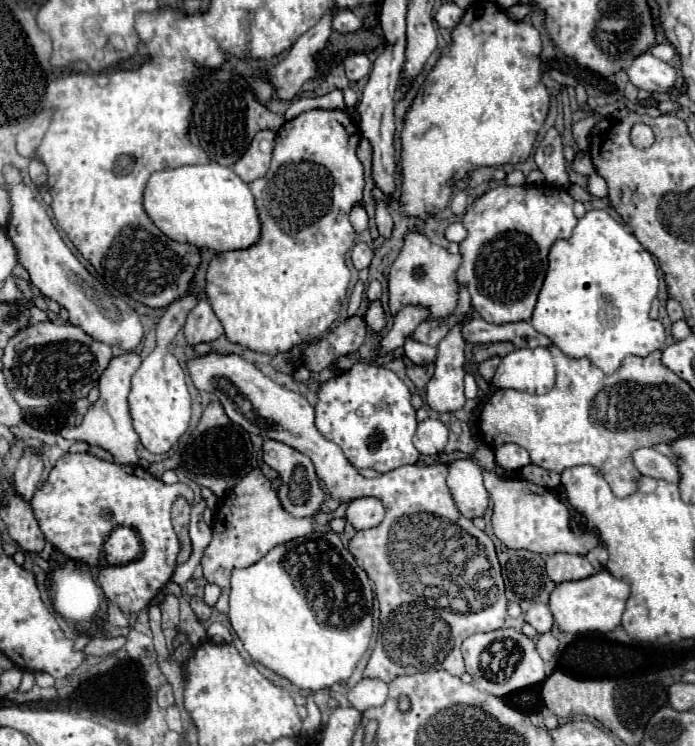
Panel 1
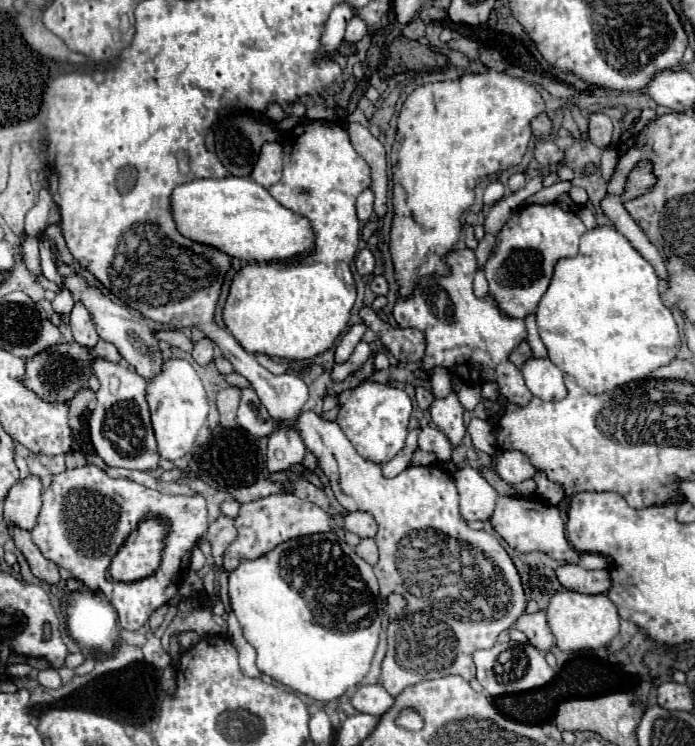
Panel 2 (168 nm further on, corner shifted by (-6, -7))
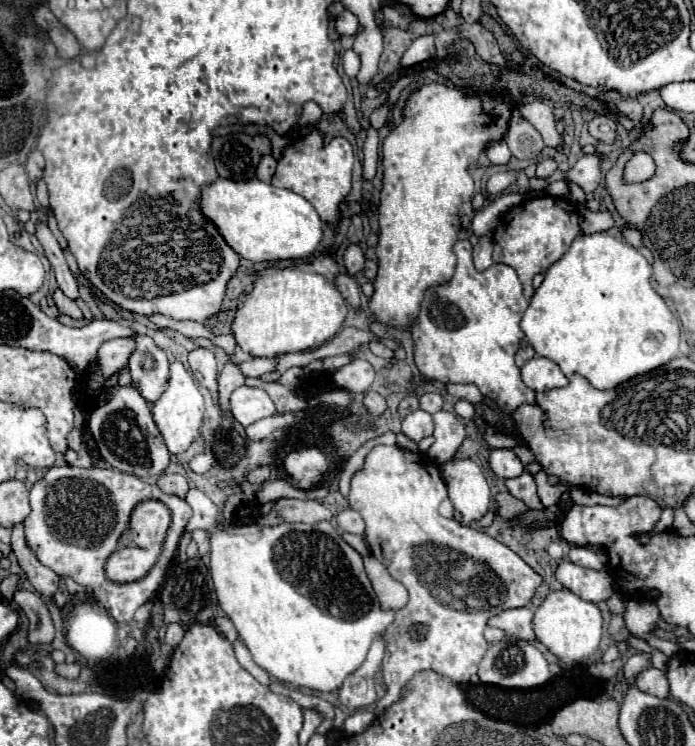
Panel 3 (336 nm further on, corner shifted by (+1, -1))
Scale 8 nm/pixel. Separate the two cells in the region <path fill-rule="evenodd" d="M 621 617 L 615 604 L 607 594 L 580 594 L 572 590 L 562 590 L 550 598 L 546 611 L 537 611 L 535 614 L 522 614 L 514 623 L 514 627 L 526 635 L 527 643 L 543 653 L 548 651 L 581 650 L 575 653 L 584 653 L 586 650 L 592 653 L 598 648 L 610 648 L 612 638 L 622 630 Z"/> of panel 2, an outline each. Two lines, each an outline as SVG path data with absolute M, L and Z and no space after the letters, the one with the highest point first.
M564 589L550 598L545 614L555 638L555 648L564 652L581 650L575 653L584 653L589 650L593 653L598 648L610 648L612 638L623 628L618 610L607 594L588 595Z
M545 611L535 614L522 614L514 623L514 627L526 635L527 643L543 653L554 650L555 638L548 627Z

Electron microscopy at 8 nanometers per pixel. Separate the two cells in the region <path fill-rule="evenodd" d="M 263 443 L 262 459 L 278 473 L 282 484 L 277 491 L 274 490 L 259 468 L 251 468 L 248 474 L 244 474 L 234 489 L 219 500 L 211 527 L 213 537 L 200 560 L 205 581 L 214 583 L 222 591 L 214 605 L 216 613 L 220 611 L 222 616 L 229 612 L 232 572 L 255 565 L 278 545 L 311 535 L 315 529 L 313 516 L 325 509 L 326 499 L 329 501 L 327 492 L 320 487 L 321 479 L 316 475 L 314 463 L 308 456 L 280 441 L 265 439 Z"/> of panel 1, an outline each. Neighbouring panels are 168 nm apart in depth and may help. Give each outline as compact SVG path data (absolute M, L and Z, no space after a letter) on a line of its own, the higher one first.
M265 439L263 442L262 459L266 465L269 465L278 473L278 477L282 484L277 489L277 497L285 509L292 517L297 518L313 518L318 512L325 509L324 501L329 501L327 492L320 487L321 479L316 475L316 470L312 460L304 453L292 449L285 443L280 441L273 441L272 439Z
M251 468L240 478L238 484L221 497L215 510L215 522L211 527L212 540L204 549L200 565L207 583L220 587L222 595L214 608L216 613L226 616L229 612L231 576L235 569L245 569L255 565L271 549L278 545L312 534L315 529L311 518L297 518L289 515L277 497L277 491L264 477L259 468Z

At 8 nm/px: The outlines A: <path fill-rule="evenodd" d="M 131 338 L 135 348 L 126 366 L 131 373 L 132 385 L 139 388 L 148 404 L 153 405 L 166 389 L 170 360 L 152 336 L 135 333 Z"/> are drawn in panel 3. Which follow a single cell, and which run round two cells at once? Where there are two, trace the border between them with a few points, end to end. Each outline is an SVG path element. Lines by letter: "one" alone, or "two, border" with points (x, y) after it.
A: one

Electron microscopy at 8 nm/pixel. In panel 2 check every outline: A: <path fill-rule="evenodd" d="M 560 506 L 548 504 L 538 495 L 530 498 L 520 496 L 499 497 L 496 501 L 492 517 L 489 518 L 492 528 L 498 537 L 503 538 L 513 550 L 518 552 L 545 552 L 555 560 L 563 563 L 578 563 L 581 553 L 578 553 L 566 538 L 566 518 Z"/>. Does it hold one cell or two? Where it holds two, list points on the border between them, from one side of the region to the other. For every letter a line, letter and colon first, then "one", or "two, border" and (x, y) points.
A: one

